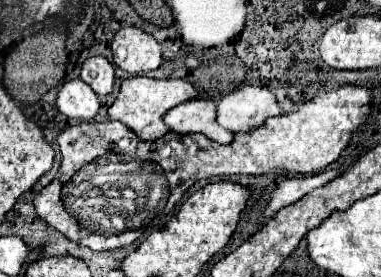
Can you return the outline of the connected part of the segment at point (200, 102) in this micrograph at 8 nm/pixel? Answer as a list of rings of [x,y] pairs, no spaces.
[[[197,97],[195,101],[185,101],[183,105],[175,105],[175,109],[169,109],[163,115],[163,123],[173,133],[203,133],[211,141],[217,143],[229,143],[233,139],[233,133],[223,129],[215,121],[215,103],[203,97]]]

